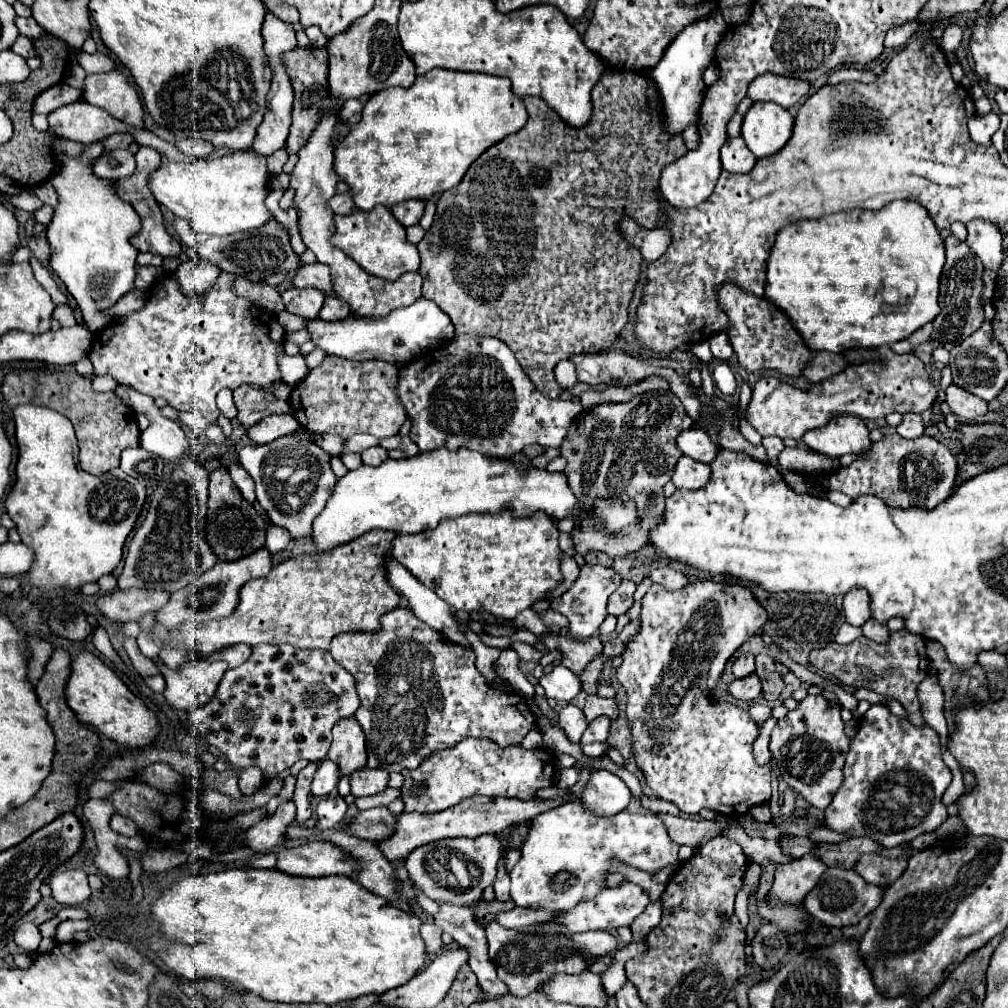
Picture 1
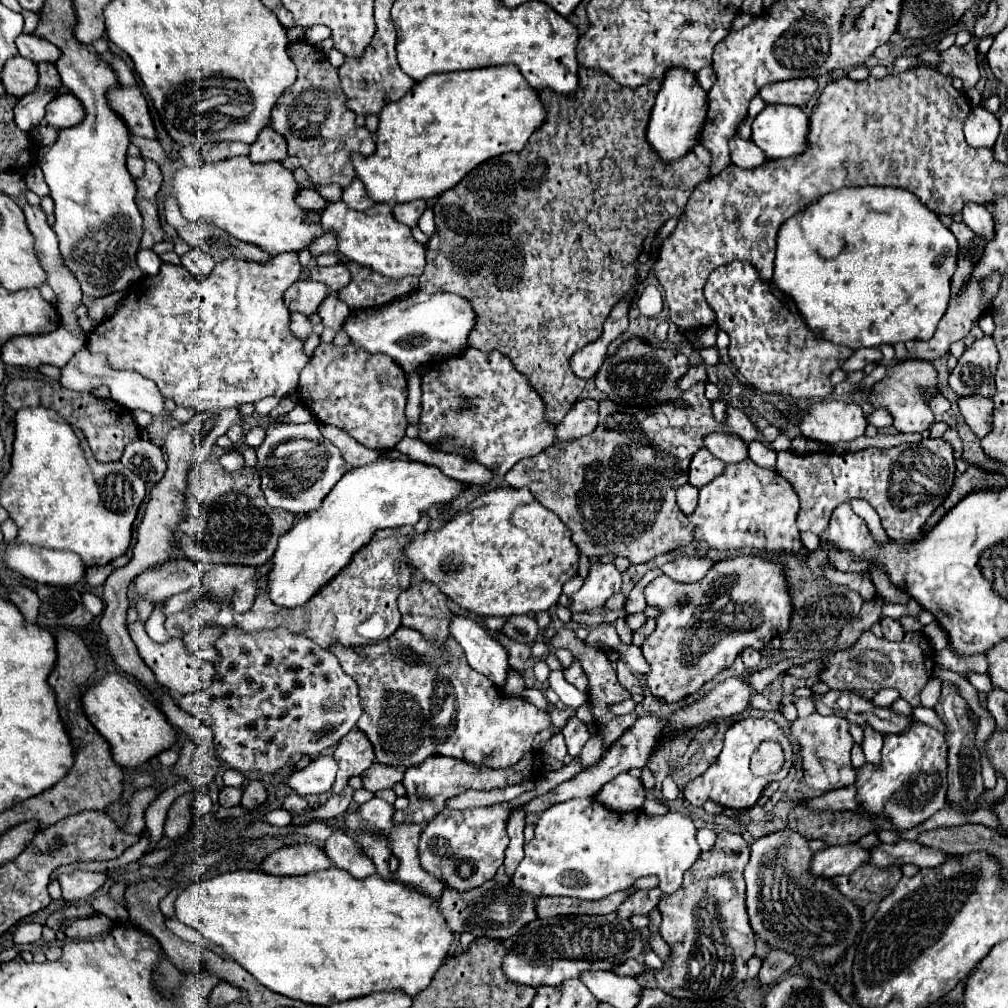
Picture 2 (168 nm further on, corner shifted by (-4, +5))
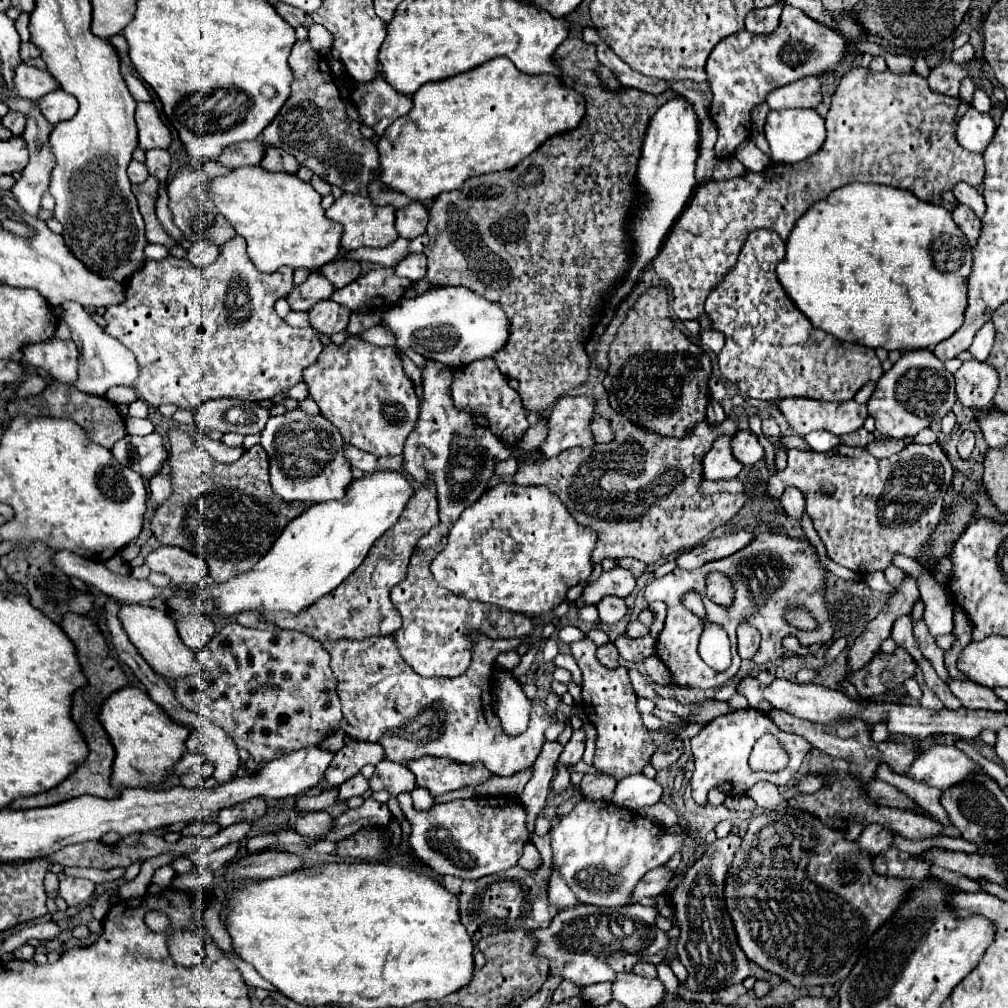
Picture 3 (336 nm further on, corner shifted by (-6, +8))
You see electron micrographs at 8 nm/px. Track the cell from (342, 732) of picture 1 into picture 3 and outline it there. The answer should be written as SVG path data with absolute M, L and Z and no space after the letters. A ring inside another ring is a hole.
M349 741L339 749L325 771L325 781L331 787L339 787L343 781L355 777L363 765L377 765L383 759L383 749L377 743L367 741Z

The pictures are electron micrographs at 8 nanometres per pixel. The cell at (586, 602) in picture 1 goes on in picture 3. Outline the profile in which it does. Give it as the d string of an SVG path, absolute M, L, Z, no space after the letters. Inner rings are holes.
M615 567L615 569L607 571L607 573L601 573L601 577L599 577L595 583L587 585L583 597L581 597L575 605L577 605L577 607L595 605L595 603L599 603L603 597L607 597L607 595L615 595L615 597L625 599L627 595L633 593L635 585L637 585L637 579L633 577L631 571L621 569L621 567Z

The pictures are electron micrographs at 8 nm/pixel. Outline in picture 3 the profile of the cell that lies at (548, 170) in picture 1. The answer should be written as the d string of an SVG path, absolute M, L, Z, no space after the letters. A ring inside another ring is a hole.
M571 37L565 39L557 51L553 53L553 61L557 61L557 65L561 67L561 75L563 75L563 83L573 87L575 91L579 91L585 101L587 101L587 113L581 121L581 125L573 131L567 133L559 133L551 139L547 139L537 151L533 151L529 157L525 157L519 165L515 165L513 169L507 171L497 171L497 173L489 173L489 175L481 175L481 177L473 177L467 179L463 183L461 189L455 191L447 191L441 193L431 209L429 209L429 225L427 225L427 235L429 235L429 245L425 247L425 257L429 261L429 269L427 269L427 279L433 285L463 285L475 293L479 293L481 297L501 303L503 311L507 313L509 321L511 321L511 333L509 333L509 341L507 345L493 357L497 367L501 369L501 373L513 381L517 393L523 399L523 405L535 413L545 413L555 401L557 397L561 397L563 393L567 393L569 389L579 387L585 379L587 379L587 369L589 369L589 357L585 353L585 341L589 339L591 327L593 323L599 319L599 311L601 311L601 303L603 303L603 295L611 289L611 285L615 285L621 275L627 271L629 263L631 263L631 241L629 241L629 233L627 233L627 221L629 221L629 213L633 207L633 201L637 199L637 185L635 185L635 173L637 173L637 161L641 157L641 145L643 145L643 137L649 125L649 119L655 115L655 111L667 103L671 97L679 97L677 91L667 89L663 95L649 95L637 89L625 89L621 93L609 93L601 87L597 75L593 73L593 69L599 65L597 55L595 55L595 45L587 45L583 39Z

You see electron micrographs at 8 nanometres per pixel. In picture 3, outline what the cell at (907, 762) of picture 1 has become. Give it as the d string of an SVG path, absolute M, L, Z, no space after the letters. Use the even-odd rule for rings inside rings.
M931 741L929 749L915 759L907 777L913 781L927 783L937 789L949 789L959 781L965 781L973 773L983 773L981 765L969 759L955 745L943 745L939 741Z

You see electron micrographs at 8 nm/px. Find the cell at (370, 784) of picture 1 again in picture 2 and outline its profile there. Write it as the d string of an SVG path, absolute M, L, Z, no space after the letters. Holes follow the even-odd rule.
M375 762L367 772L361 774L361 780L363 780L363 788L377 792L377 790L383 790L383 788L393 788L397 782L401 782L403 772L397 770L397 768L383 766L383 764Z

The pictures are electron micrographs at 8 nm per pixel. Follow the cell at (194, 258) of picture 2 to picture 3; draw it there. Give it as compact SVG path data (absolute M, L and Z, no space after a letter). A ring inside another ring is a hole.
M197 241L189 247L189 261L197 267L207 267L211 265L219 255L219 247L213 245L211 241Z

